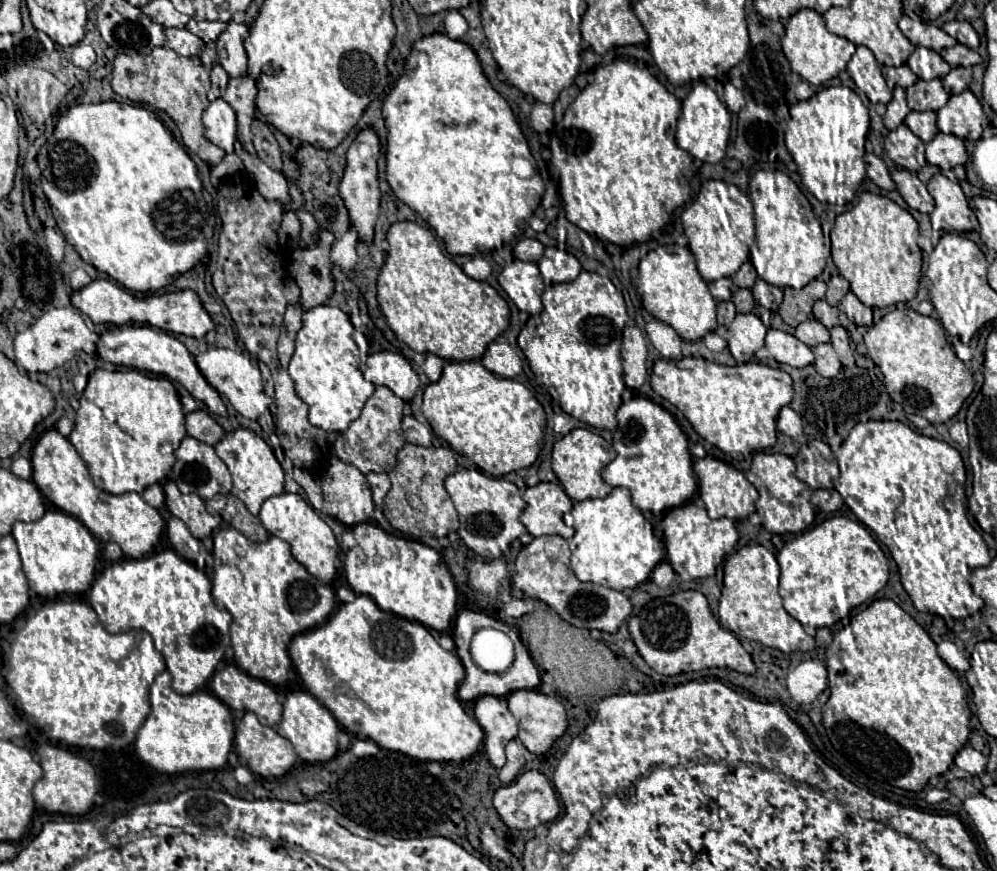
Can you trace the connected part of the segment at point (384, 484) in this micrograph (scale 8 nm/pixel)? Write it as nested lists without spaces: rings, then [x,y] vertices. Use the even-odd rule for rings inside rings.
[[[368,473],[366,479],[368,479],[370,487],[372,487],[376,507],[382,507],[382,501],[384,501],[386,493],[390,491],[390,479],[388,479],[388,475],[386,473]]]

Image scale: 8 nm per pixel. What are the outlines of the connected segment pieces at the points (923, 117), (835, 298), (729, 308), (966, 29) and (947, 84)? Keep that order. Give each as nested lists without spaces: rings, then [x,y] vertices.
[[[910,111],[904,123],[912,129],[912,133],[916,133],[916,135],[918,135],[922,141],[926,141],[926,143],[938,133],[936,113],[934,113],[934,111],[924,111],[924,113]]]
[[[834,275],[828,281],[828,293],[826,293],[826,301],[830,305],[838,305],[838,301],[850,291],[850,283],[842,277],[842,275]]]
[[[720,301],[718,303],[718,323],[722,327],[728,327],[736,317],[736,309],[734,309],[734,303],[732,301]]]
[[[950,21],[942,27],[948,35],[952,35],[956,41],[960,41],[962,45],[966,47],[972,47],[976,49],[980,39],[978,39],[978,33],[974,31],[974,27],[968,23],[968,21]]]
[[[954,67],[944,79],[944,89],[946,93],[950,95],[956,95],[956,93],[962,93],[964,89],[968,89],[968,83],[972,81],[972,71],[966,69],[966,67]]]

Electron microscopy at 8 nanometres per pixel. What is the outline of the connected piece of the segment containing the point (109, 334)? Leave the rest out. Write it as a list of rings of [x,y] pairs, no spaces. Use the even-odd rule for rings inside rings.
[[[138,325],[114,327],[98,337],[96,355],[112,365],[148,371],[148,373],[162,375],[170,381],[176,381],[186,391],[190,391],[192,397],[204,401],[212,413],[226,415],[226,407],[224,407],[220,395],[216,393],[216,389],[212,389],[212,385],[208,385],[208,381],[204,381],[204,377],[200,377],[200,369],[196,369],[196,363],[192,361],[192,355],[188,353],[186,345],[180,343],[174,335],[168,335],[164,331],[154,331],[152,327],[138,327]]]

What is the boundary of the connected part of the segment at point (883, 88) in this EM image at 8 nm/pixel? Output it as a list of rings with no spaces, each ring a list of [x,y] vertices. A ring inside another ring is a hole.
[[[856,47],[856,53],[848,61],[848,75],[854,79],[856,87],[868,95],[872,103],[888,103],[892,99],[892,89],[888,89],[880,67],[868,47]]]

